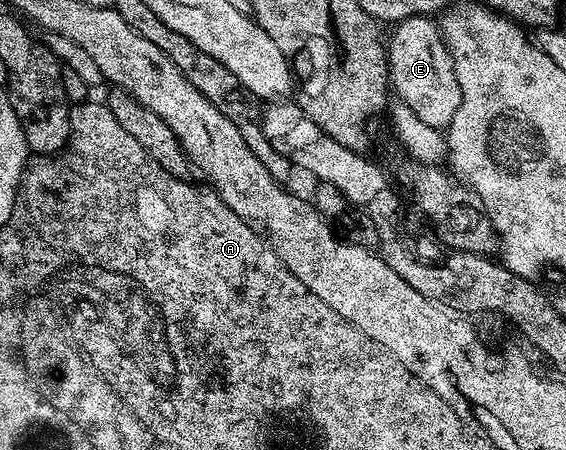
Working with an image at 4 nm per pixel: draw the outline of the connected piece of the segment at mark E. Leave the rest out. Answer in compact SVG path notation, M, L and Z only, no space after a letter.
M405 17L393 26L394 34L388 37L390 83L397 100L408 103L408 107L420 115L422 122L428 123L428 127L445 130L452 123L452 115L456 115L462 96L460 83L456 83L456 71L452 67L452 55L444 43L441 28L432 22L430 17Z

